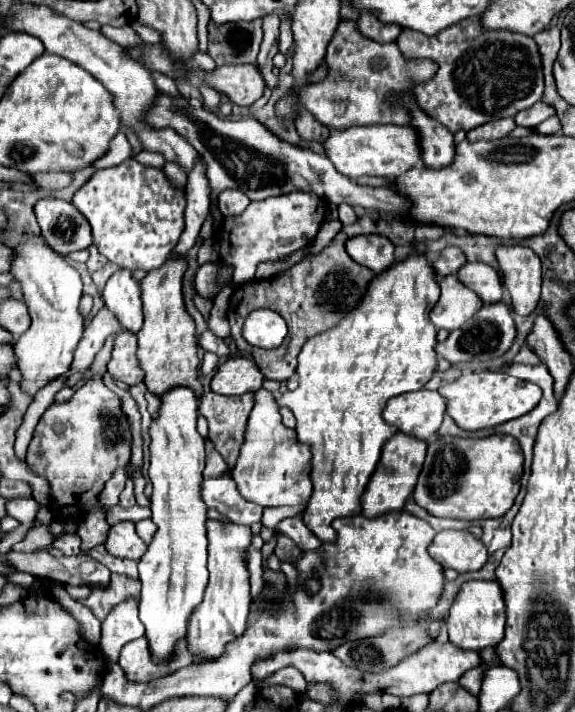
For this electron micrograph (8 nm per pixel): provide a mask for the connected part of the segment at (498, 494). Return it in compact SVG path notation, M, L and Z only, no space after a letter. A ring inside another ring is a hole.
M492 434L488 438L444 436L428 446L426 462L420 472L414 502L440 518L500 518L514 504L520 492L524 456L516 438Z

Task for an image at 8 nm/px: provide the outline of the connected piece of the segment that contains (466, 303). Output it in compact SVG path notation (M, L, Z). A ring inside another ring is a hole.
M446 276L440 280L440 300L432 310L432 322L436 328L456 330L468 322L482 306L480 298L460 284L456 276Z

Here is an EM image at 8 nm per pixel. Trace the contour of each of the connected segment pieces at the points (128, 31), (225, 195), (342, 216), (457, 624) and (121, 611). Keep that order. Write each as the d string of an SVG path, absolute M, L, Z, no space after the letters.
M102 26L100 28L100 32L108 38L108 40L112 40L112 42L116 42L116 44L120 44L120 46L136 46L136 42L142 42L140 38L138 38L138 34L130 28L130 26L124 26L124 28L112 28L112 26Z
M224 190L218 196L218 208L222 216L238 216L246 210L248 204L250 204L248 196L240 190Z
M342 204L342 206L338 206L338 220L340 220L344 226L348 226L348 224L354 224L354 222L358 220L358 216L356 216L356 212L352 210L352 206Z
M470 580L464 582L460 592L456 594L456 600L448 612L448 634L450 642L466 648L466 650L482 650L486 646L498 646L504 638L504 622L506 622L506 610L504 610L504 596L502 588L496 580Z
M128 598L114 606L114 610L106 616L102 622L102 638L100 648L108 664L112 660L118 662L118 654L124 644L140 638L144 634L144 626L138 618L138 602L134 598Z

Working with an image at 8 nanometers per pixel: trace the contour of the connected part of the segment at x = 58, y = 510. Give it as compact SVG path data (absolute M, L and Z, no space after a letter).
M94 376L86 380L86 384L78 388L70 400L54 402L42 414L34 430L32 442L28 446L26 464L36 476L48 480L50 496L52 496L52 502L48 508L54 518L82 518L96 506L98 494L102 492L104 484L112 478L114 470L130 464L130 456L132 456L130 446L132 446L130 424L128 424L126 414L122 412L120 398L104 386L100 376Z

